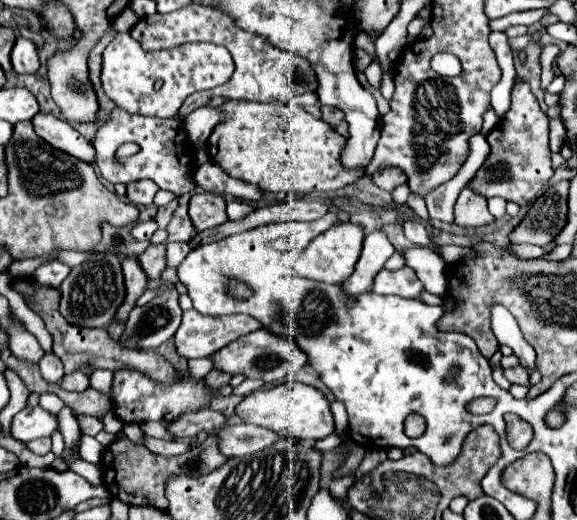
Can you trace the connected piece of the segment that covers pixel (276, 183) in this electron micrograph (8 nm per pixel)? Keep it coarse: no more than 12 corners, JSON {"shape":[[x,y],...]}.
{"shape":[[227,100],[207,140],[267,192],[359,180],[345,138],[301,106]]}

